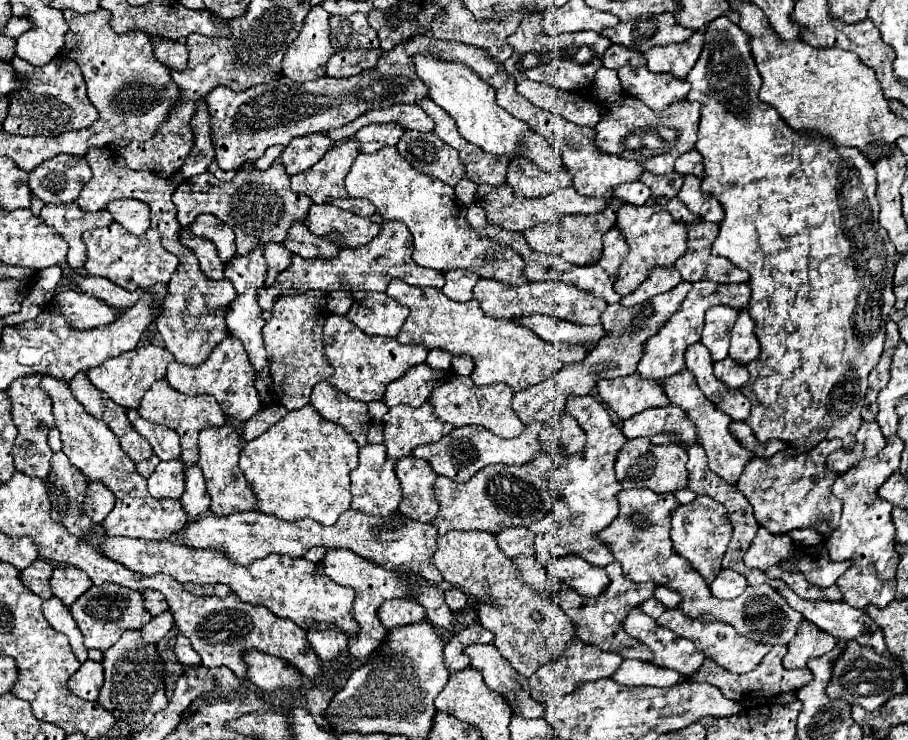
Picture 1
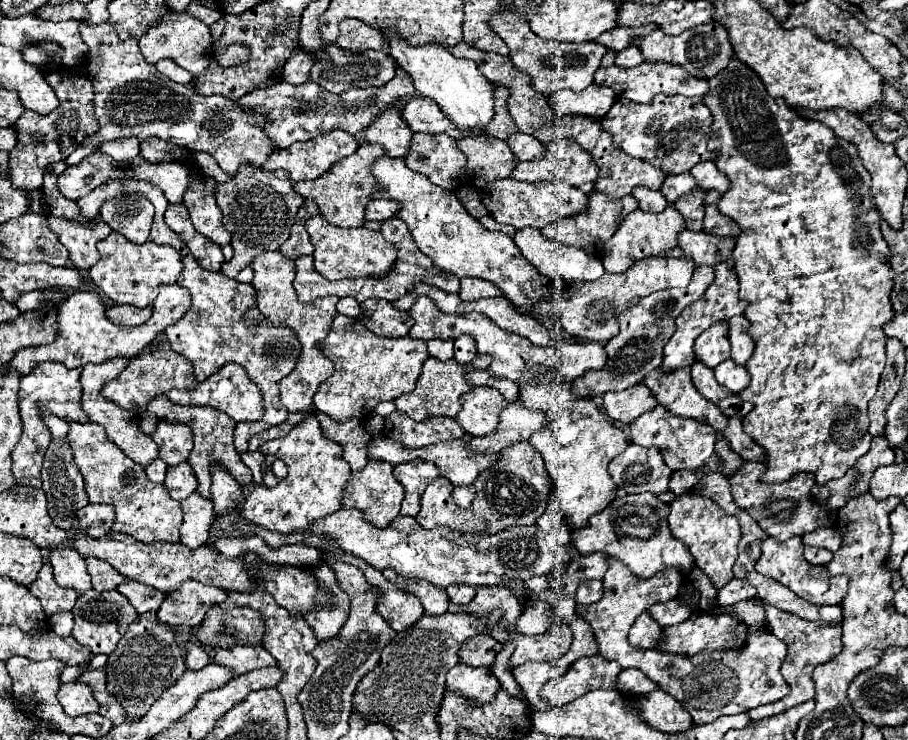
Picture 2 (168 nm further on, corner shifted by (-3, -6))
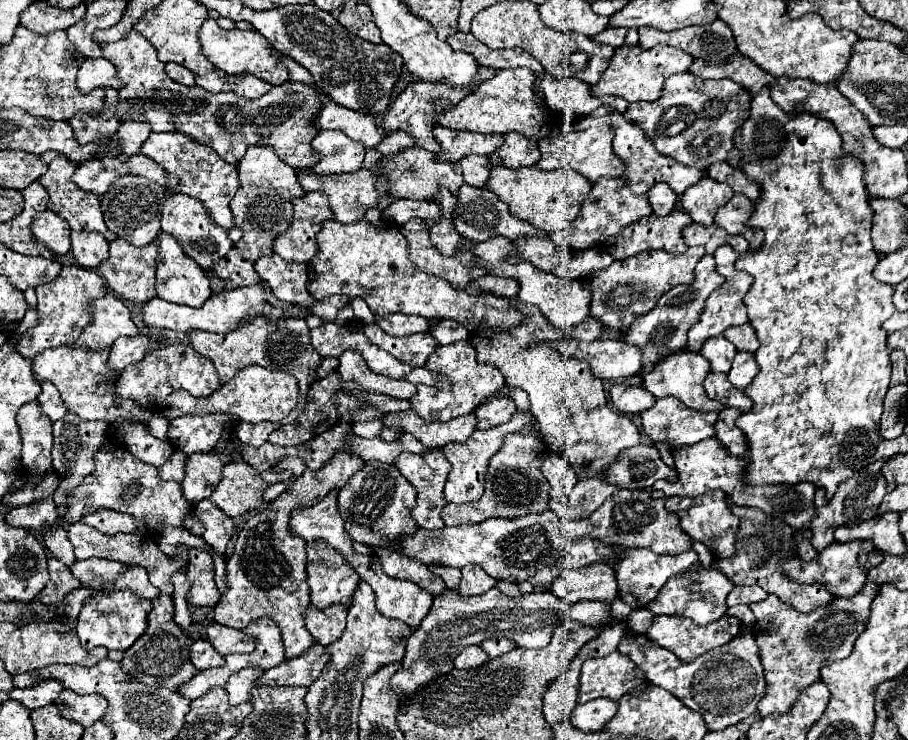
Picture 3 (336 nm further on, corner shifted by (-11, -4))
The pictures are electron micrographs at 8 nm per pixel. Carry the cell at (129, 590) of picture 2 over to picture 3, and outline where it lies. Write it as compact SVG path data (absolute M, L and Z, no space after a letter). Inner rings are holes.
M85 559L75 561L71 571L81 581L81 585L89 585L93 589L131 589L145 599L155 599L159 595L159 589L149 583L147 571L143 567L129 567L107 559Z

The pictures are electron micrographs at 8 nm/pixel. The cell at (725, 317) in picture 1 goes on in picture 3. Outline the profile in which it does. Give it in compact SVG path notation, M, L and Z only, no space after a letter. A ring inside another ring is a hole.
M711 337L701 349L701 355L711 363L711 371L717 373L729 373L735 353L735 345L729 343L725 337Z

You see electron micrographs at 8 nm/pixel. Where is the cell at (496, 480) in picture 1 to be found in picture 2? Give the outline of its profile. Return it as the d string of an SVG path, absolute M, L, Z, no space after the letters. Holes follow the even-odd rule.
M529 441L505 447L501 455L503 457L499 463L485 469L475 479L473 487L477 489L477 493L469 509L457 507L455 501L451 499L453 485L445 477L437 477L433 483L427 485L421 499L421 511L417 513L415 519L427 529L445 525L461 533L483 533L483 535L495 535L515 525L535 525L535 521L543 515L551 493L551 483L543 457L531 447Z

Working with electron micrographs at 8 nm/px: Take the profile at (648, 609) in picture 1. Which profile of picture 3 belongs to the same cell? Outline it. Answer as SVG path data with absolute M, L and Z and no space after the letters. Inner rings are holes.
M697 561L695 565L691 565L691 569L687 569L687 573L677 573L675 577L671 577L671 581L667 581L667 585L659 591L659 597L655 597L655 601L651 601L651 605L647 605L645 609L649 609L653 615L679 615L693 619L697 625L707 625L727 613L725 599L733 587L735 585L727 581L727 577L723 577L719 571L705 569Z

